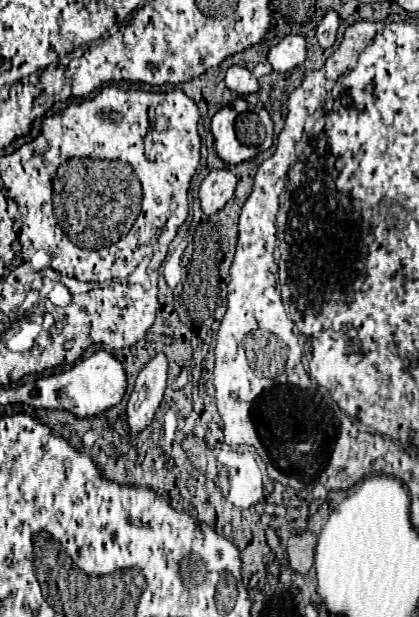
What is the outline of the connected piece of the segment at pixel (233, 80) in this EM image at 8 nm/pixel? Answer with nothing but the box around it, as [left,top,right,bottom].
[226,66,258,96]

